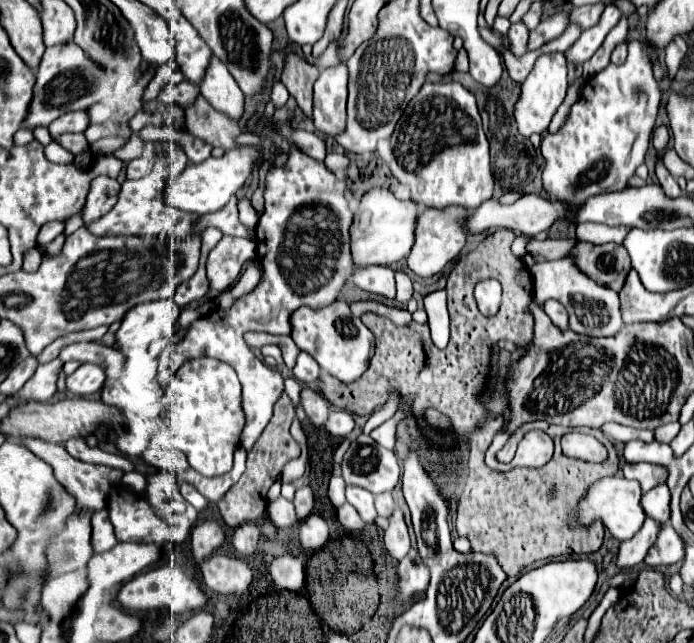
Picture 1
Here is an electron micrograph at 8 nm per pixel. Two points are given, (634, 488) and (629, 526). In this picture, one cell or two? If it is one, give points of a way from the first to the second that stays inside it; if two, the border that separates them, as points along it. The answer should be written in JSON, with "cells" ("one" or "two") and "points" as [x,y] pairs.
{"cells":"one","points":[[623,495]]}

